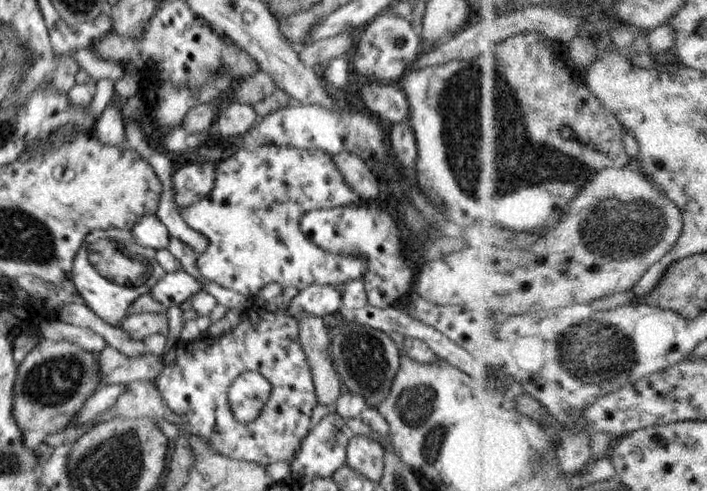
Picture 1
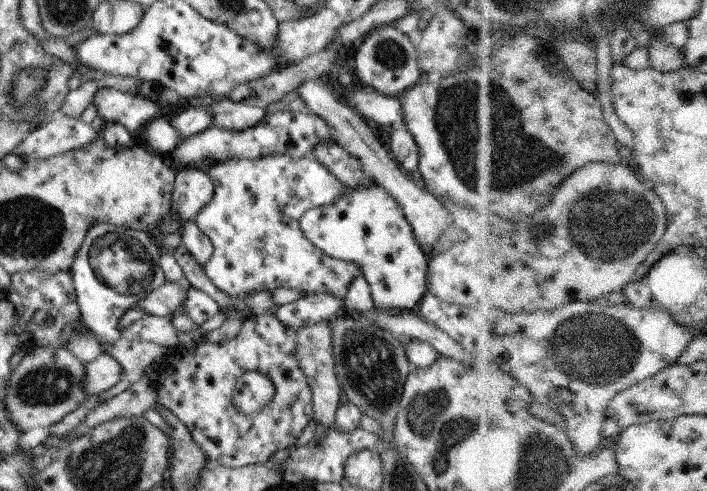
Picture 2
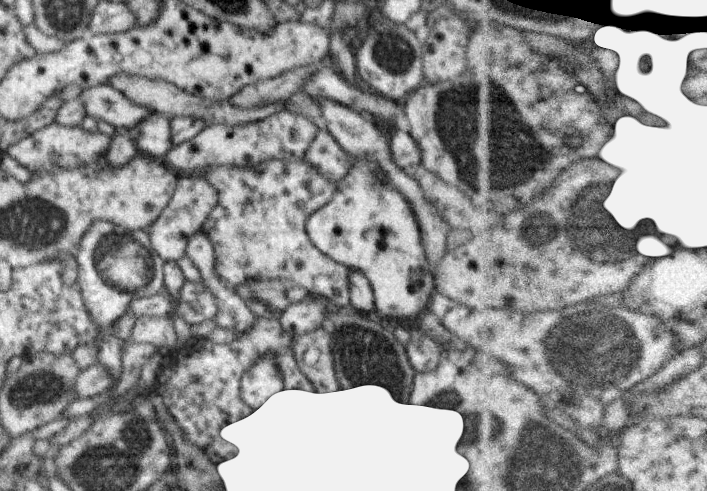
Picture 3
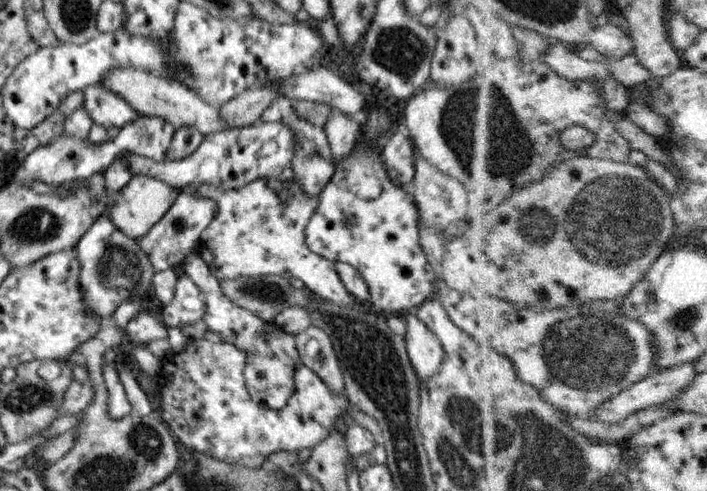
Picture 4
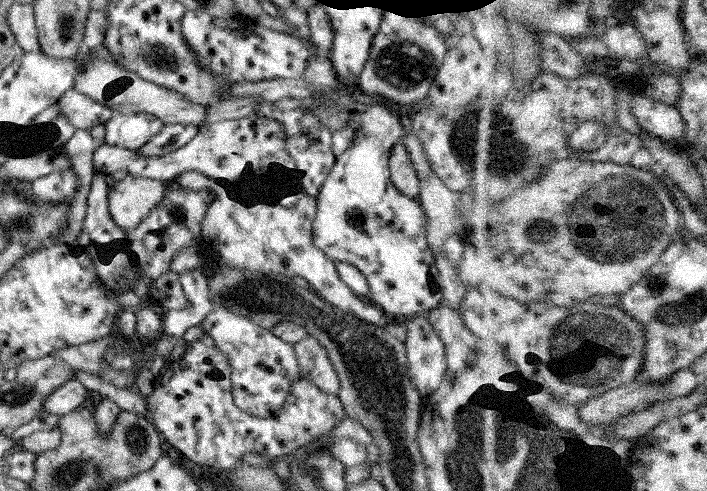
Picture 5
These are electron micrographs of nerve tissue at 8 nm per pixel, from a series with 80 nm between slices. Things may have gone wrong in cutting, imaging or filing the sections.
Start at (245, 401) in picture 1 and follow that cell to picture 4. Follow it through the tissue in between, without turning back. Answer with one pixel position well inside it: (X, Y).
(272, 355)

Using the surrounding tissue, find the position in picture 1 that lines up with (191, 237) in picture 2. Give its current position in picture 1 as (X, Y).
(190, 236)

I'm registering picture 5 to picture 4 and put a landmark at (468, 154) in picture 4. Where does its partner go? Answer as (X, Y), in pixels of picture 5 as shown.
(468, 167)

